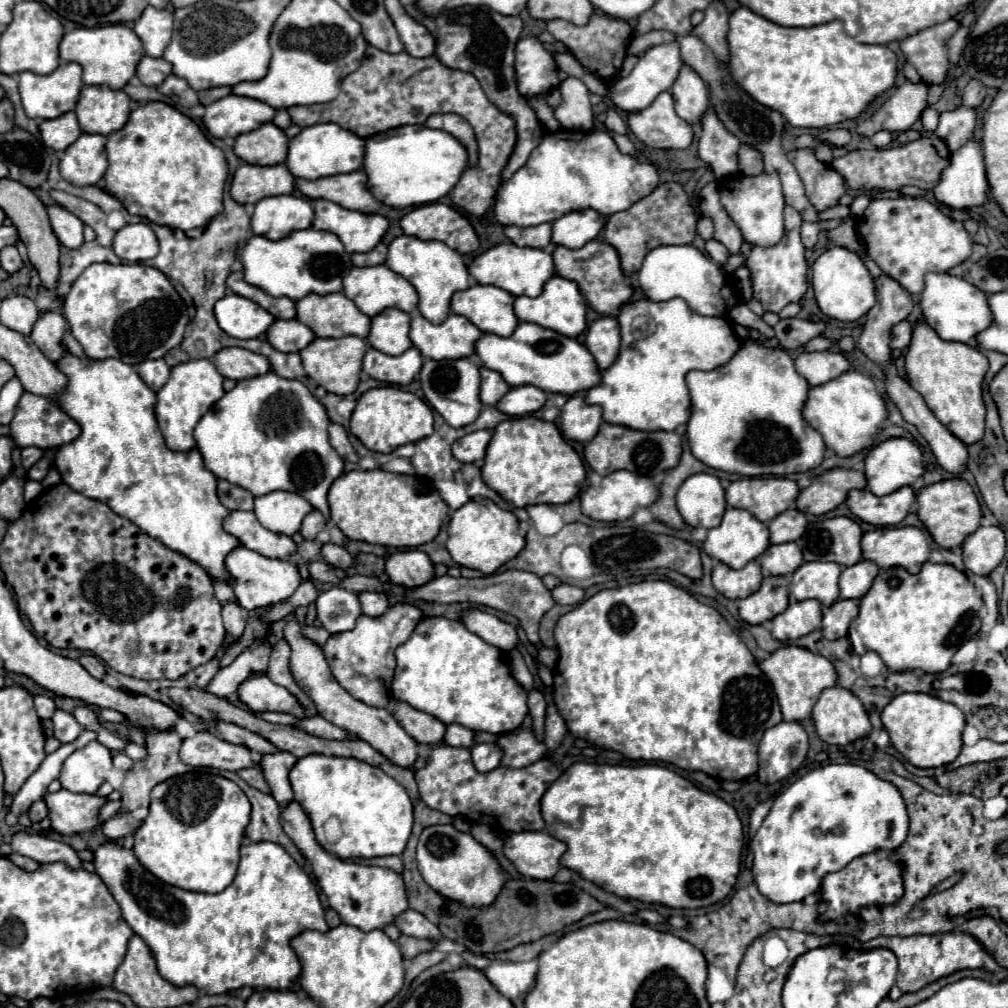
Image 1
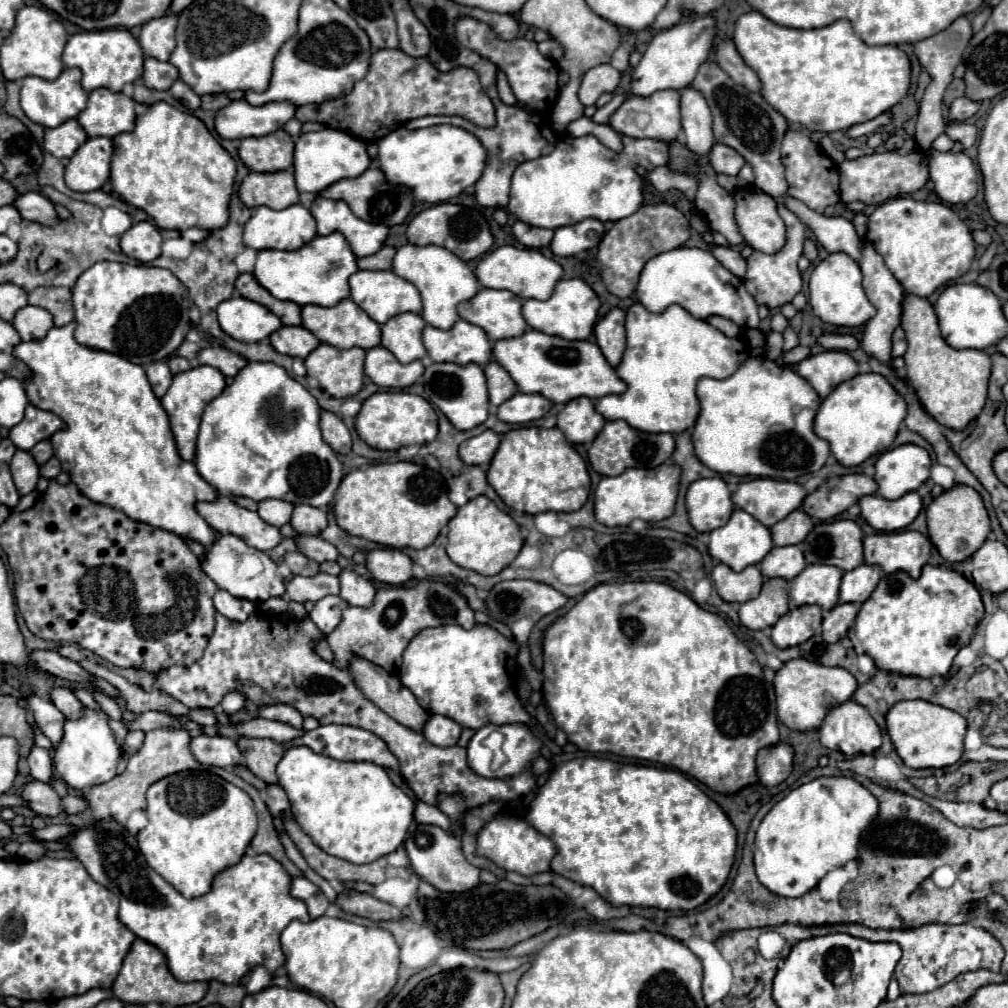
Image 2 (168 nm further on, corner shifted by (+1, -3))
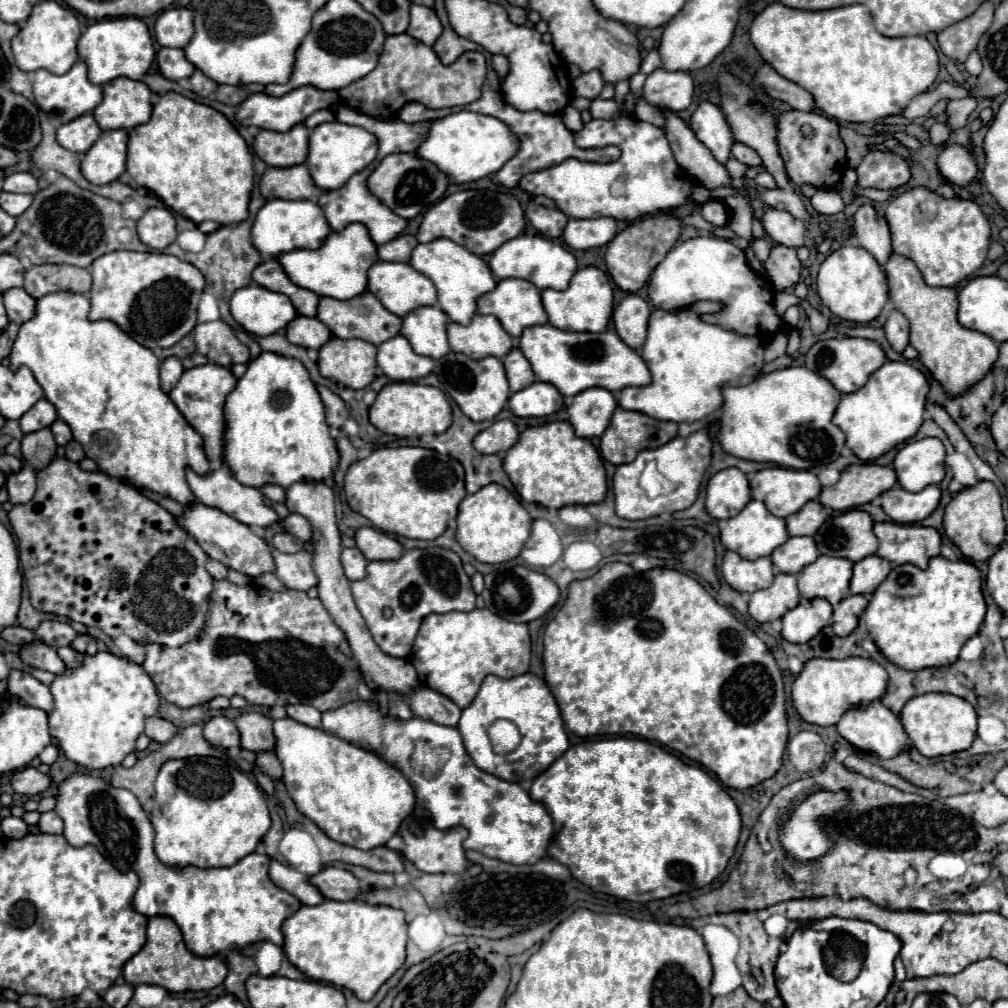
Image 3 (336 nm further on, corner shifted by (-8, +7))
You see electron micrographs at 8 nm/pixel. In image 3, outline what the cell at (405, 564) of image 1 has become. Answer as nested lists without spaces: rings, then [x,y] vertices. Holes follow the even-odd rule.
[[[373,527],[357,529],[355,543],[369,561],[397,561],[403,555],[403,545],[395,537]]]

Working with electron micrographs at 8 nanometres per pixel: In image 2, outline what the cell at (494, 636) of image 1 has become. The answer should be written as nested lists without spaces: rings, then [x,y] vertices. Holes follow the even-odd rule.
[[[418,579],[412,587],[376,589],[376,597],[370,607],[348,605],[342,611],[340,625],[330,635],[326,635],[326,641],[336,655],[334,659],[336,667],[346,669],[348,663],[338,663],[338,659],[348,659],[350,655],[356,653],[388,671],[394,671],[402,663],[402,651],[418,631],[426,627],[446,625],[446,623],[462,625],[470,629],[476,625],[474,611],[468,607],[466,599],[460,593],[448,587],[448,583]]]

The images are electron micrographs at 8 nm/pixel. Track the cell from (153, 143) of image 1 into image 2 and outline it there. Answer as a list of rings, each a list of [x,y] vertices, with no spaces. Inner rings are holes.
[[[160,101],[150,105],[148,111],[136,119],[134,131],[120,133],[118,137],[112,139],[112,143],[114,143],[114,157],[112,157],[110,181],[114,193],[118,193],[126,203],[146,211],[160,229],[184,231],[188,227],[186,217],[190,213],[196,213],[198,217],[196,227],[200,229],[214,231],[226,227],[230,217],[228,203],[234,191],[236,163],[198,117]]]

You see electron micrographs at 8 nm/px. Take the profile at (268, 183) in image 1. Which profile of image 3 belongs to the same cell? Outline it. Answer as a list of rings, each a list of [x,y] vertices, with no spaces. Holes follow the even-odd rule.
[[[293,165],[285,169],[269,167],[259,181],[259,191],[265,199],[309,199],[315,191],[315,183],[307,165]]]

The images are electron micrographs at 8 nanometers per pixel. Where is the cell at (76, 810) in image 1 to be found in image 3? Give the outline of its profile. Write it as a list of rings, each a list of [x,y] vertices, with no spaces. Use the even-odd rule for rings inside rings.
[[[25,767],[25,769],[17,771],[11,779],[11,787],[15,789],[15,793],[29,795],[29,797],[47,791],[49,785],[51,785],[51,777],[41,773],[35,767]]]

